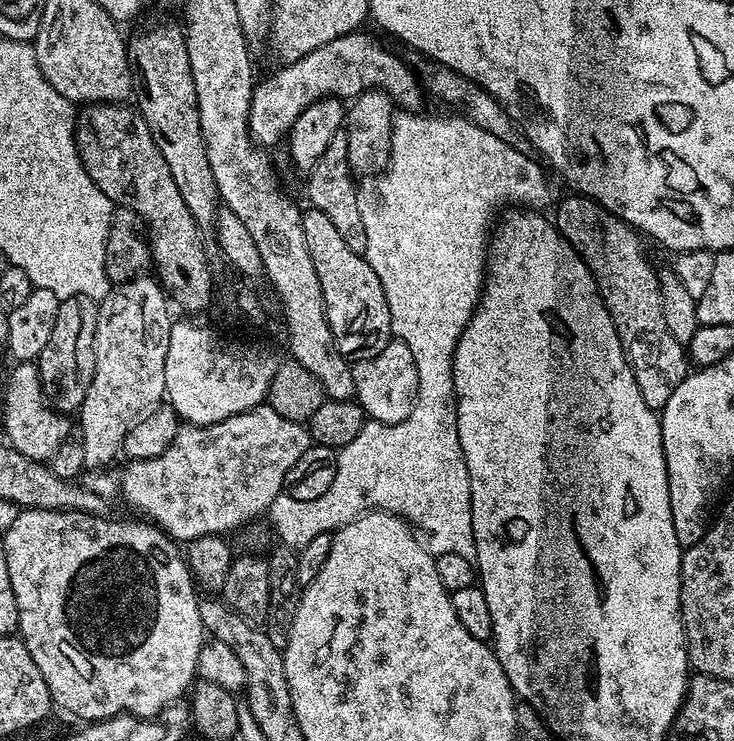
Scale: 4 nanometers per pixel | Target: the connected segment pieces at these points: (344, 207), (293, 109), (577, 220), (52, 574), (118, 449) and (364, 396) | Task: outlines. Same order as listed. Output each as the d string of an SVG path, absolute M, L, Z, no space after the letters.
M341 130L338 134L334 134L334 138L330 138L322 158L318 158L318 162L314 162L314 166L307 172L306 180L308 180L309 200L307 203L313 208L322 210L322 214L326 214L326 218L330 218L330 222L337 228L338 234L342 234L346 246L350 246L354 254L363 256L366 250L366 226L362 226L360 209L362 196L361 193L356 193L358 180L352 174L344 131Z
M357 30L346 34L342 38L334 38L334 42L326 42L326 46L318 46L310 54L306 54L300 60L294 60L283 65L284 68L277 76L272 76L269 80L264 80L255 85L252 90L252 105L250 106L250 118L248 119L248 129L252 132L252 139L261 146L269 146L276 139L283 137L291 128L292 124L314 102L318 102L327 96L337 97L345 102L368 92L371 88L382 90L387 96L391 96L393 101L401 109L408 110L416 104L422 97L422 85L417 73L408 69L408 64L400 56L395 56L384 44L379 44L372 36L367 36L367 31Z
M571 194L556 208L554 223L566 242L574 246L574 250L586 262L590 274L596 279L602 302L614 322L614 330L624 347L624 355L628 357L628 365L634 374L634 382L638 382L638 390L642 390L642 399L650 410L659 413L670 402L670 394L678 390L678 386L689 374L690 361L683 343L676 341L672 328L668 325L668 316L664 313L664 296L660 293L660 280L652 273L652 264L644 253L645 241L641 233L615 214L603 208L589 196Z
M26 508L17 511L17 516L13 518L12 525L4 532L4 544L2 551L6 554L6 570L10 570L10 586L14 586L14 598L18 602L18 632L22 639L26 642L26 650L30 650L30 658L34 658L38 670L42 670L42 678L46 678L46 686L52 695L52 703L57 709L65 708L72 716L77 716L80 722L95 722L97 720L105 720L111 716L117 716L120 712L131 712L132 715L141 718L152 718L157 714L163 713L164 709L170 704L177 703L181 699L180 695L187 693L193 687L194 681L197 679L196 663L198 662L198 654L202 650L202 646L206 642L206 629L202 622L202 614L200 613L201 597L196 596L198 593L198 585L193 579L193 574L189 568L185 553L178 549L177 541L173 540L167 532L161 530L152 522L143 522L139 524L136 520L108 520L107 515L95 516L89 512L63 512L62 510L42 510L41 508Z
M141 274L134 280L125 280L117 283L115 287L109 291L108 295L103 300L99 301L98 307L100 313L98 314L98 326L96 327L96 373L90 382L90 390L86 390L86 398L82 401L78 409L78 417L80 416L80 428L78 434L82 438L82 442L86 446L86 462L85 469L100 470L108 464L117 455L121 455L124 439L130 430L130 426L134 426L136 421L146 413L151 412L153 408L157 407L165 399L166 393L164 387L166 386L166 350L170 346L170 330L174 323L174 316L168 313L170 309L170 300L166 295L159 279L153 278L148 274Z
M393 338L386 346L382 346L379 354L374 354L374 358L355 361L352 364L352 377L356 387L355 399L363 408L365 417L369 421L377 424L397 424L407 418L410 410L414 410L420 379L418 378L418 366L414 366L414 358L410 355L410 346L406 346L406 342Z

